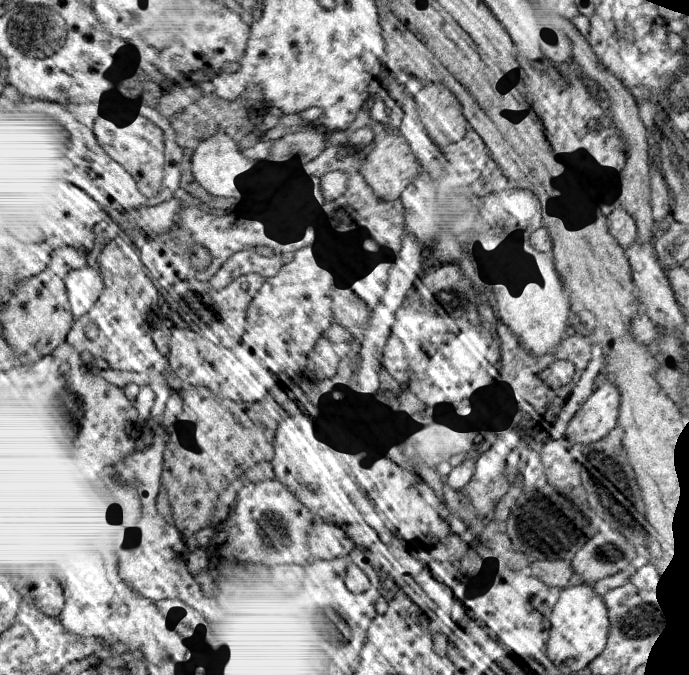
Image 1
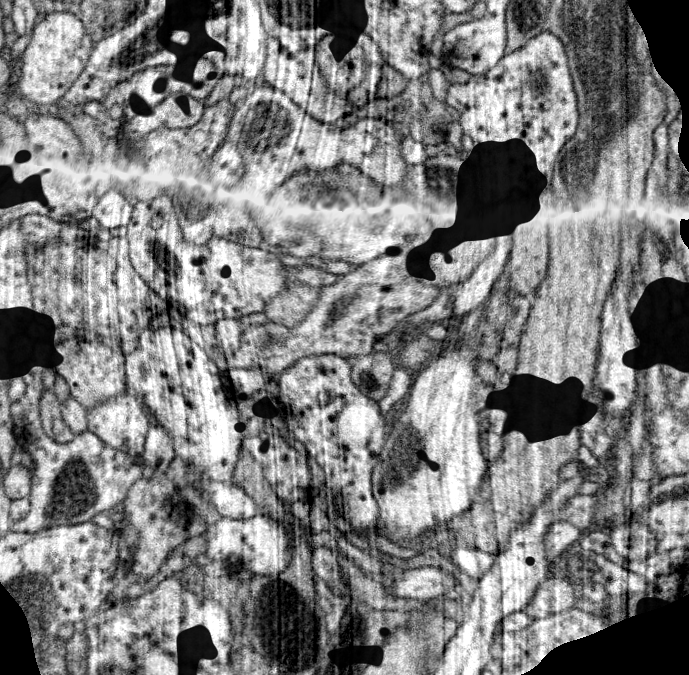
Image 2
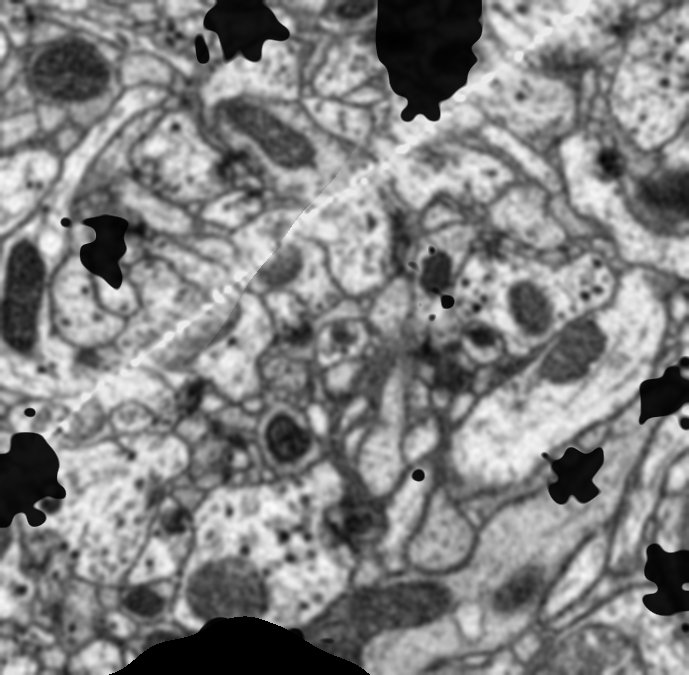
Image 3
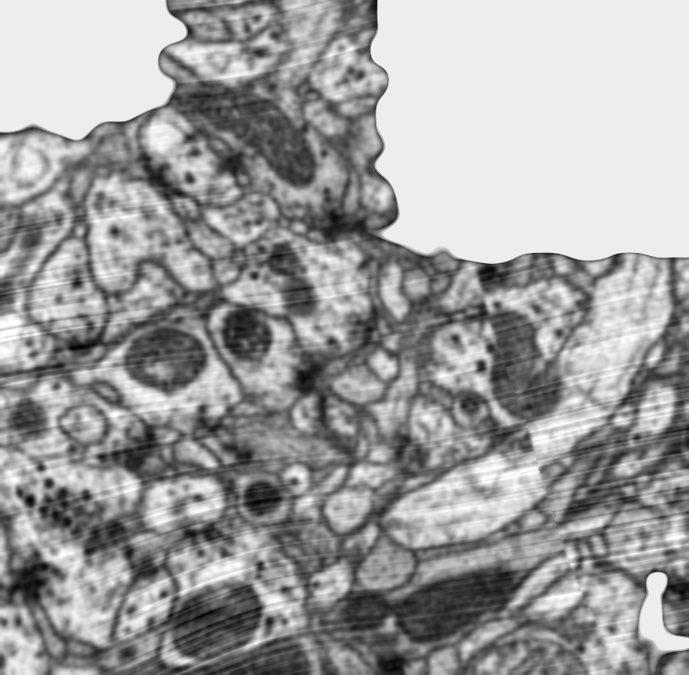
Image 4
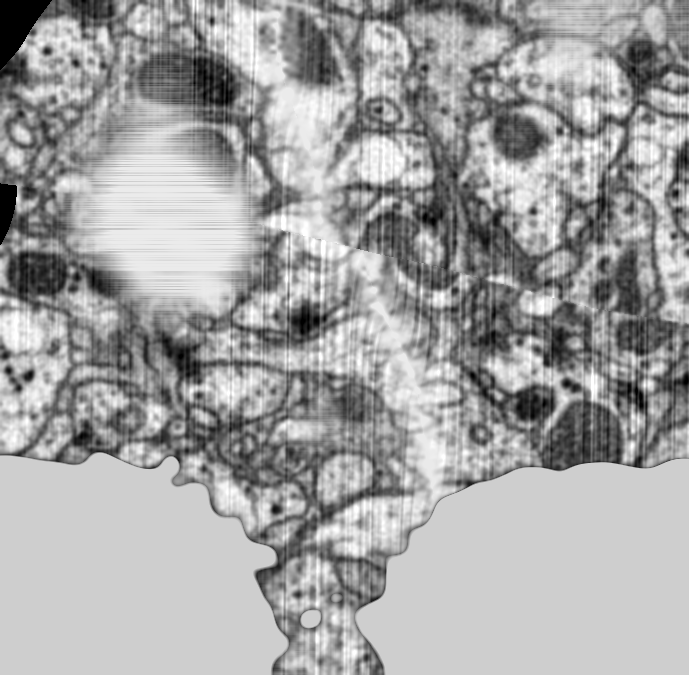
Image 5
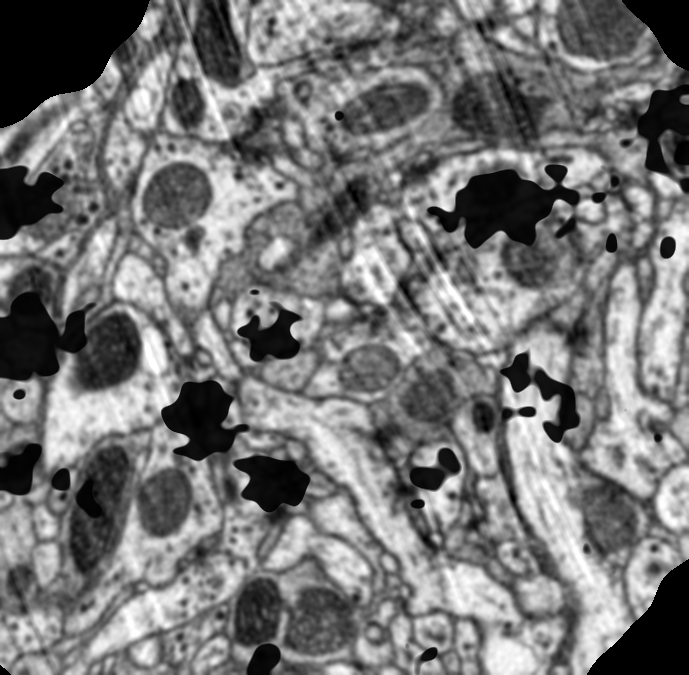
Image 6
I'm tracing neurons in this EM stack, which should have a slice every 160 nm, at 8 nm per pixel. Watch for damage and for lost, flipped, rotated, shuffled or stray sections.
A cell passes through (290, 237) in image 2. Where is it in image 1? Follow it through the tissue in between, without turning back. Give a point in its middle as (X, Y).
(248, 260)

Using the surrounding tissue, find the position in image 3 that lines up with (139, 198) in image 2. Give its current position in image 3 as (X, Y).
(224, 242)

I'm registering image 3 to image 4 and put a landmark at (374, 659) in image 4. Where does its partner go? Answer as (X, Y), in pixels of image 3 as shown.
(450, 648)

